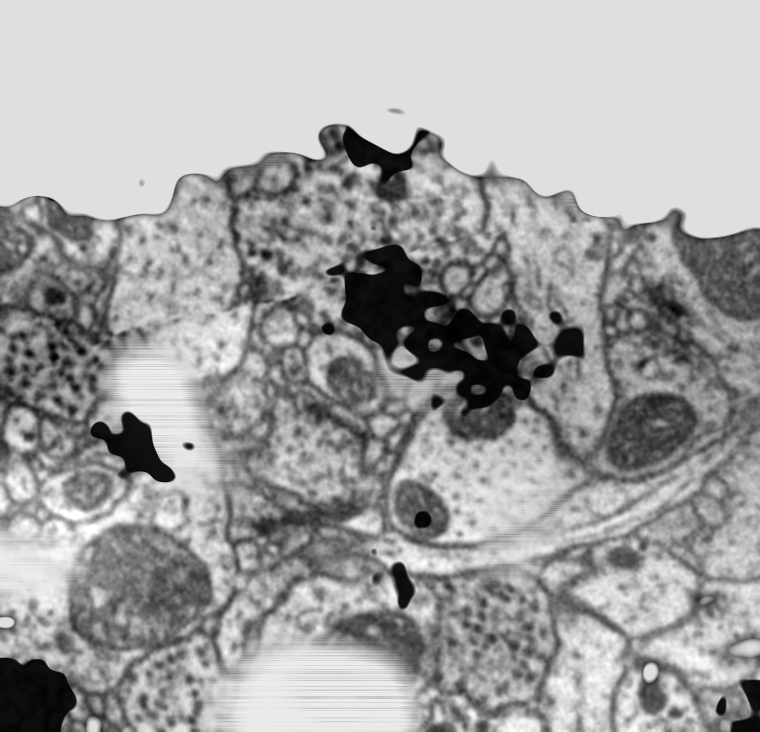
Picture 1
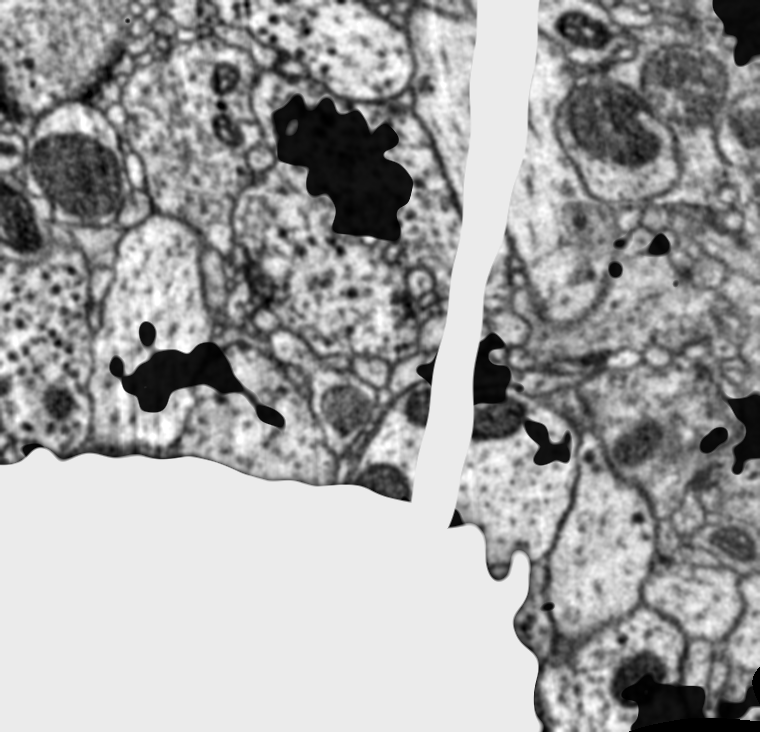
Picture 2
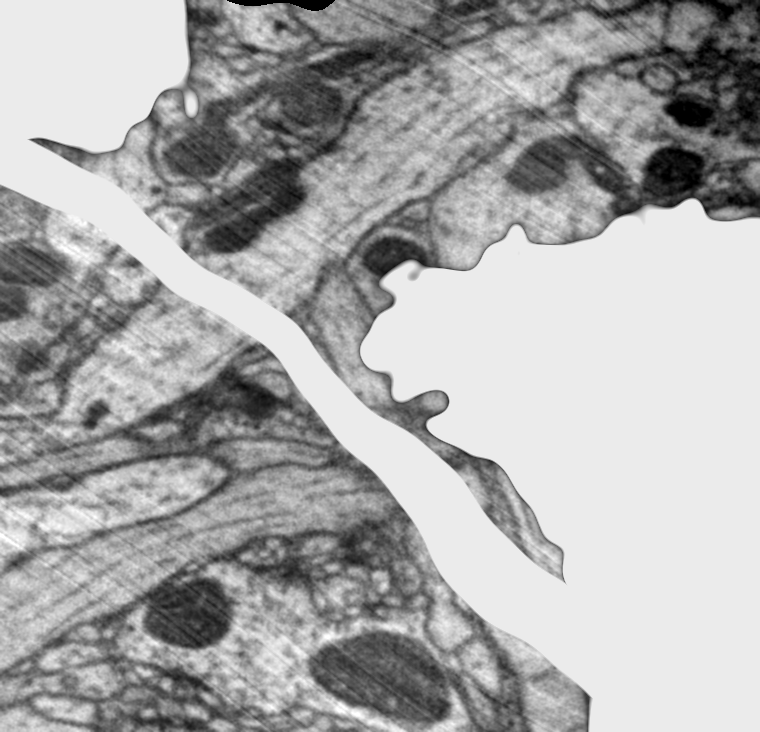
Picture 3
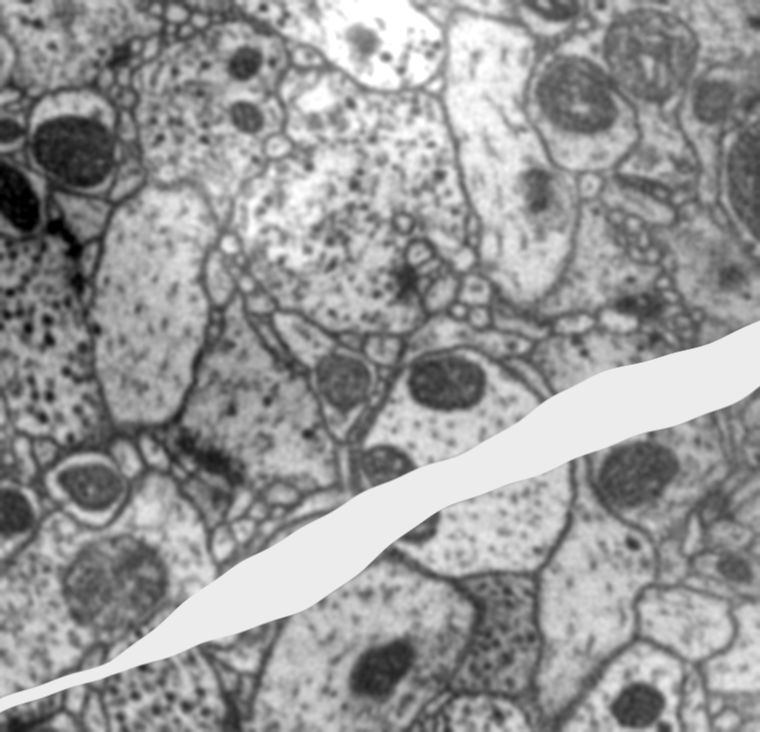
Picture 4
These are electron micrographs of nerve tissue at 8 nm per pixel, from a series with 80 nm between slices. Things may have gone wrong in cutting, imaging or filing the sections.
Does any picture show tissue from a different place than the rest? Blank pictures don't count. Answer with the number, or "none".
3

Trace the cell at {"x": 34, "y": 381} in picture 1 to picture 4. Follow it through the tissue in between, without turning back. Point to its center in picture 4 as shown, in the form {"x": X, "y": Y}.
{"x": 13, "y": 311}

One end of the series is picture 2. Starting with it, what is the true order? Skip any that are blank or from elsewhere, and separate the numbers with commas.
2, 4, 1

